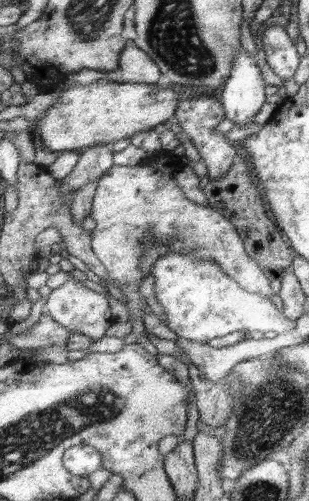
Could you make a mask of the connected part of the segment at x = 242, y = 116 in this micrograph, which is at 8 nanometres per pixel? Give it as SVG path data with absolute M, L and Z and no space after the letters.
M246 49L237 51L233 65L232 75L224 84L221 100L226 118L238 127L245 127L254 122L254 115L266 105L266 79L256 55L250 55Z

